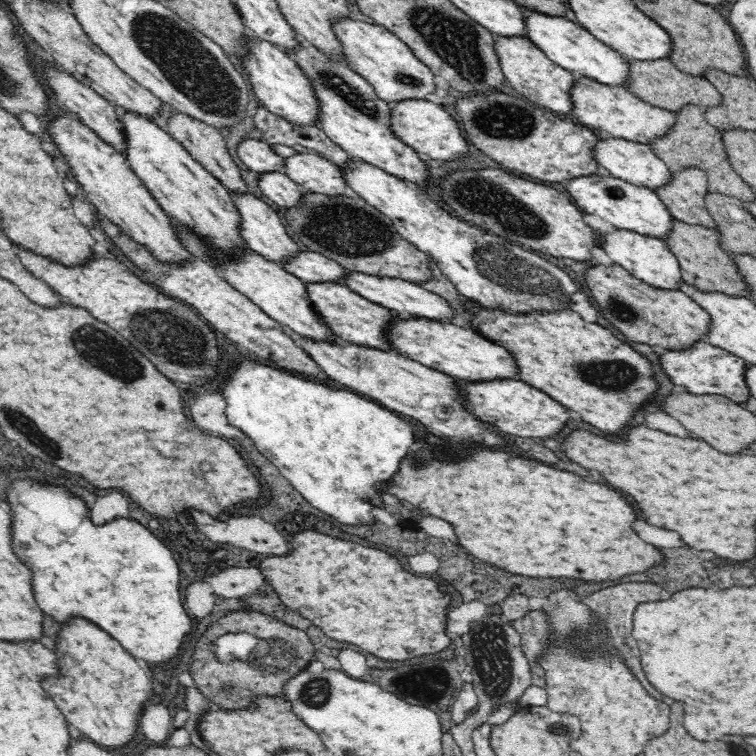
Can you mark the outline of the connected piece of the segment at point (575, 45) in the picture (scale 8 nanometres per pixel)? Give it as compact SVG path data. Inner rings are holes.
M526 10L525 33L527 39L558 66L572 71L577 76L588 77L611 87L624 86L629 75L628 59L594 38L580 24L561 16L550 16L546 13Z

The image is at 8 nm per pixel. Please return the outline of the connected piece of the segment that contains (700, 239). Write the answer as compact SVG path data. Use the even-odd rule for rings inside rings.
M674 219L664 241L680 263L680 273L684 282L694 285L700 291L749 298L749 286L740 277L734 259L731 258L730 253L719 247L718 231Z

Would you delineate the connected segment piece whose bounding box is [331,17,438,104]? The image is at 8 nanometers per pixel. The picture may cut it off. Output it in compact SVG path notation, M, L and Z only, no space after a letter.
M352 17L334 19L331 27L341 44L343 62L368 81L380 100L391 104L401 100L424 100L436 91L438 84L430 67L418 60L411 48L387 28Z

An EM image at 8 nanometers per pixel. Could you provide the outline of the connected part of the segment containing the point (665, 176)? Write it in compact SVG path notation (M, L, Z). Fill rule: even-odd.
M618 138L598 139L596 148L594 148L594 159L598 161L600 168L606 170L610 176L639 187L656 190L671 181L672 171L662 160L658 159L658 156L647 144L638 144Z

